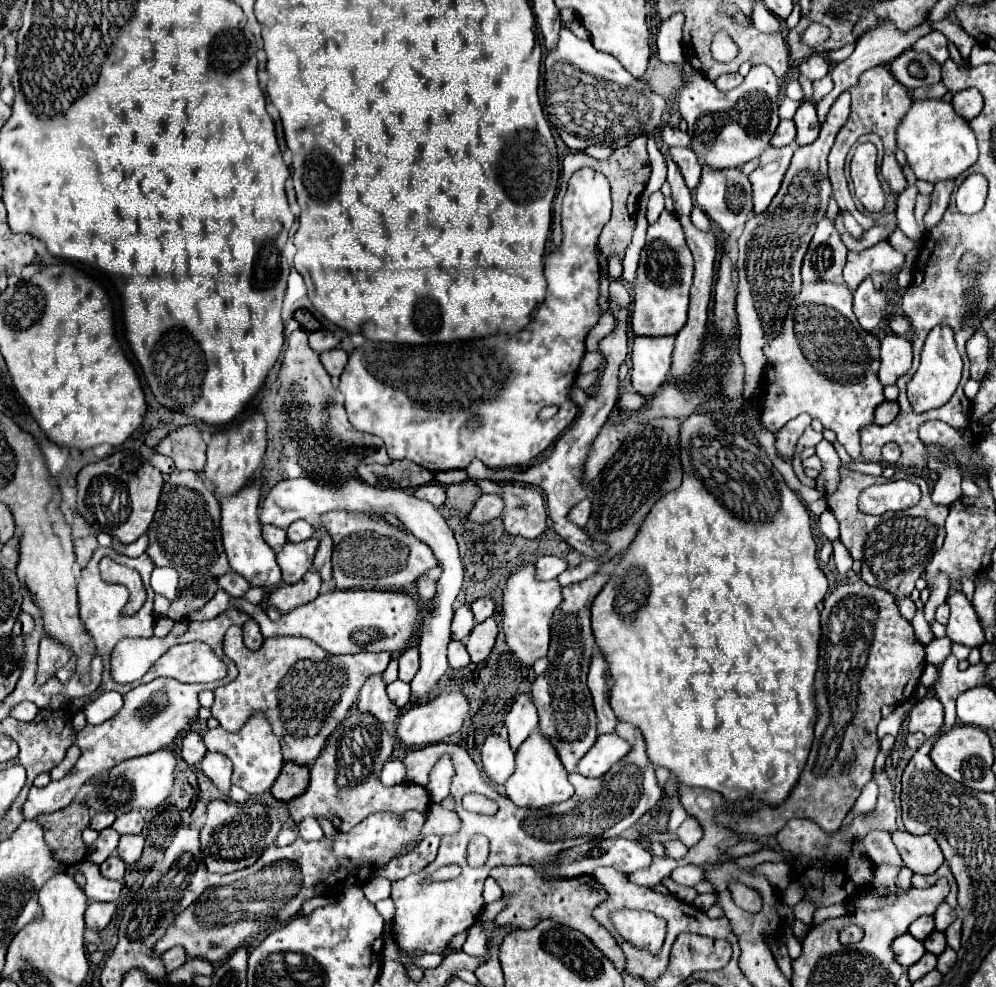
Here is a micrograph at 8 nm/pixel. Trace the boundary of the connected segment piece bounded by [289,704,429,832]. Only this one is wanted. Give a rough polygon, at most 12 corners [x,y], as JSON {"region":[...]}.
{"region":[[353,704],[289,802],[295,824],[345,832],[375,812],[427,810],[417,784],[379,772],[395,736]]}

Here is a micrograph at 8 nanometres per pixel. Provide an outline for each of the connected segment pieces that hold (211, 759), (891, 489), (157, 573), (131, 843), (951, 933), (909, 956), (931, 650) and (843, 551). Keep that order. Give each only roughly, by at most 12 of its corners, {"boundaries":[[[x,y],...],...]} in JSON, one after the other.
{"boundaries":[[[207,752],[205,776],[223,792],[231,786],[231,762],[225,754]],[[909,480],[869,486],[859,510],[879,516],[907,510],[921,500]],[[155,568],[151,588],[167,600],[177,598],[179,574]],[[121,836],[117,856],[125,864],[141,858],[143,836]],[[961,918],[945,930],[947,944],[959,950]],[[911,934],[891,944],[895,960],[905,968],[919,962],[925,946]],[[935,638],[925,648],[927,662],[939,664],[951,654],[949,638]],[[840,540],[832,542],[838,573],[846,576],[853,558]]]}

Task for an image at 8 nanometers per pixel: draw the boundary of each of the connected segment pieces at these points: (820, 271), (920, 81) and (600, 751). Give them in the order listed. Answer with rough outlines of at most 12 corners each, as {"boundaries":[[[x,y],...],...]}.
{"boundaries":[[[827,218],[803,260],[803,282],[843,282],[847,248]],[[913,48],[891,62],[907,88],[941,80],[941,66]],[[603,734],[577,770],[599,778],[631,746],[617,734]]]}

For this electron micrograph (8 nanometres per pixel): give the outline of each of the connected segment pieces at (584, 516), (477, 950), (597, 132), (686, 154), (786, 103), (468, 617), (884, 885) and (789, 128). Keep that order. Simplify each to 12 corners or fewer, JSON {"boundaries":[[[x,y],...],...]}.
{"boundaries":[[[585,498],[571,508],[569,522],[585,526],[591,502]],[[485,924],[467,930],[462,950],[471,956],[487,953]],[[561,30],[547,118],[571,150],[627,146],[665,98]],[[673,146],[669,156],[679,166],[685,184],[699,184],[703,166],[691,148]],[[785,98],[779,104],[779,118],[793,118],[797,102]],[[467,604],[455,610],[453,640],[467,638],[475,626]],[[875,866],[871,884],[879,894],[895,892],[895,866]],[[781,120],[771,146],[789,146],[795,140],[795,122]]]}

